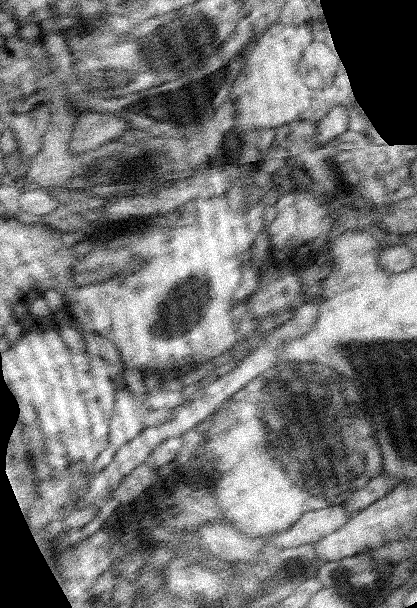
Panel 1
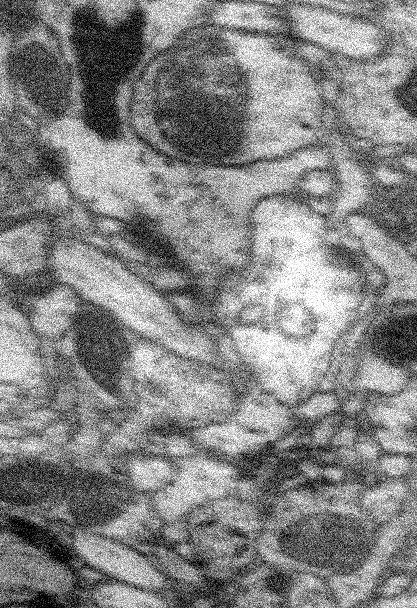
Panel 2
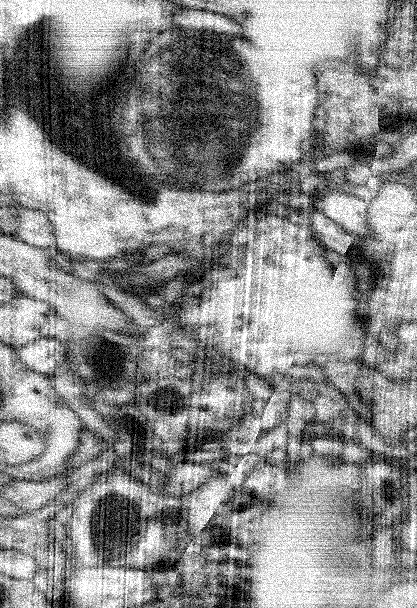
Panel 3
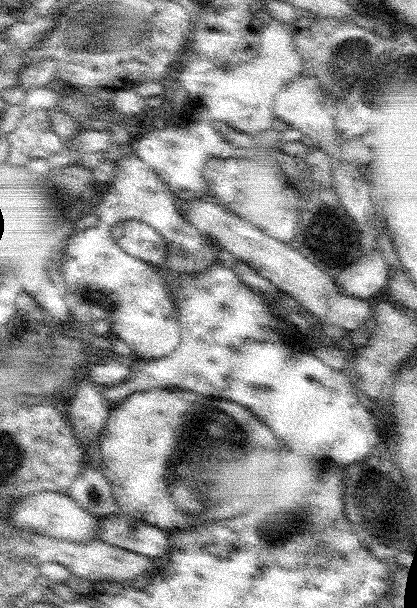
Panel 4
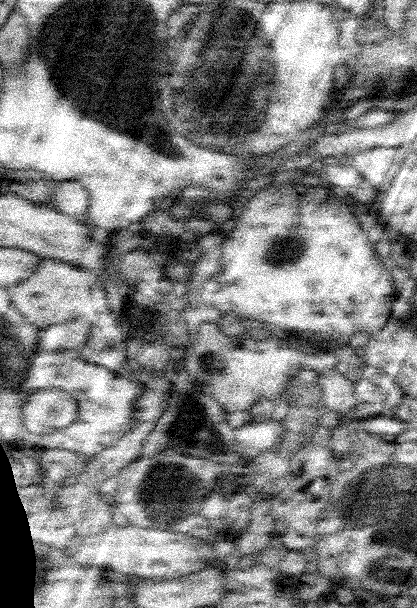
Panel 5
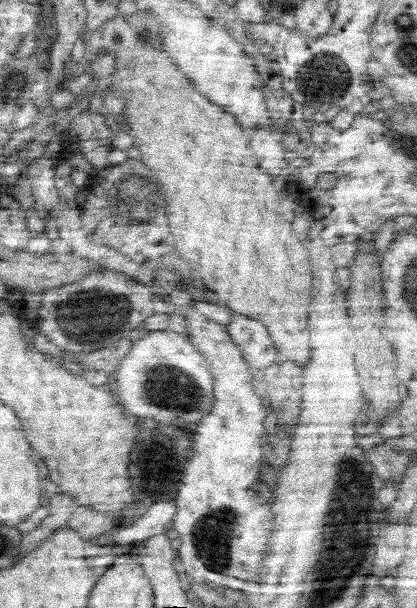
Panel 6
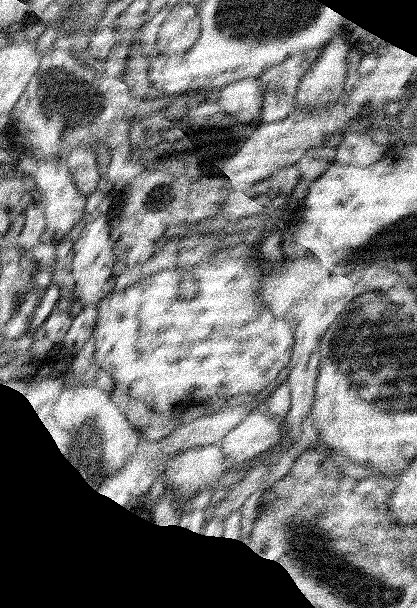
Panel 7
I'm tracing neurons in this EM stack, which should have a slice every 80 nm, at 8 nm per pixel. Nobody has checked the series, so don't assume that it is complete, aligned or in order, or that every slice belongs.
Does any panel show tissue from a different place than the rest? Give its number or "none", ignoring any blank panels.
6

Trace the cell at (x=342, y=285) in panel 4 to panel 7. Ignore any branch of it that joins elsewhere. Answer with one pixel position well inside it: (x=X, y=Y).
(x=242, y=100)

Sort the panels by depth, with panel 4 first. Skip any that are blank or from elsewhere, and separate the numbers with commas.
4, 2, 7, 3, 5, 1

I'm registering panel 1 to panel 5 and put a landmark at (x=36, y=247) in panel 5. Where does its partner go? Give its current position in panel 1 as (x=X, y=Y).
(x=407, y=198)

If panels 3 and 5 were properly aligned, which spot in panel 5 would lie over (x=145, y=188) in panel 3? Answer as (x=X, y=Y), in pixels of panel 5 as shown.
(x=174, y=146)

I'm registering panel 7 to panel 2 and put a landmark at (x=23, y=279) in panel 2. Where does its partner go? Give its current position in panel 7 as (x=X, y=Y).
(x=287, y=92)

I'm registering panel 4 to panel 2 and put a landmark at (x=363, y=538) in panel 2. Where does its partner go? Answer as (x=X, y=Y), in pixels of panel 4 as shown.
(x=75, y=32)

